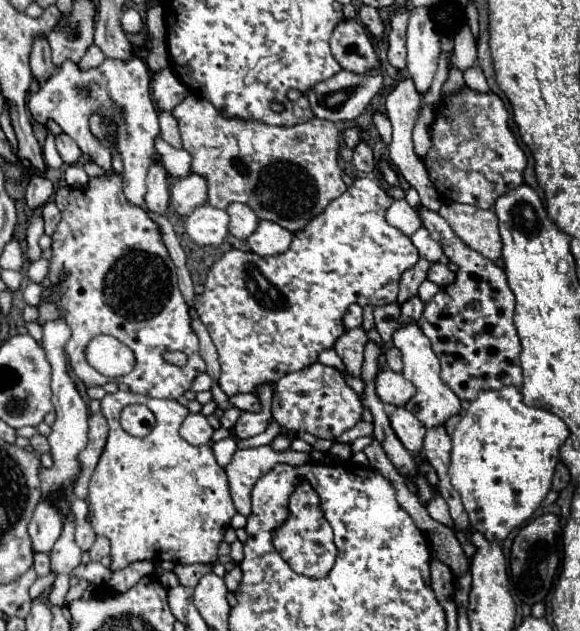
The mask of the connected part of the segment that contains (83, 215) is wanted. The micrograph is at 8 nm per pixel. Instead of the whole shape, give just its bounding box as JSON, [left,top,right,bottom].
[38,154,206,400]

